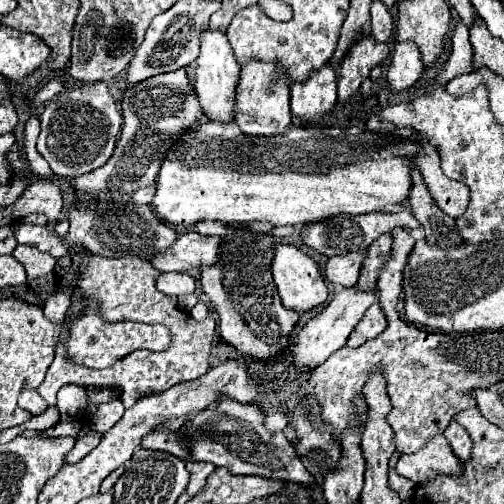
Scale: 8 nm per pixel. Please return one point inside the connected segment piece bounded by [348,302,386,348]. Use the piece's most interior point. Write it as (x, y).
(374, 321)

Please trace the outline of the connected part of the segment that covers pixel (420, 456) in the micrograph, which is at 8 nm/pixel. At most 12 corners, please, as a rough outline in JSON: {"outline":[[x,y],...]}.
{"outline":[[440,434],[402,456],[396,472],[418,486],[462,476],[464,462]]}

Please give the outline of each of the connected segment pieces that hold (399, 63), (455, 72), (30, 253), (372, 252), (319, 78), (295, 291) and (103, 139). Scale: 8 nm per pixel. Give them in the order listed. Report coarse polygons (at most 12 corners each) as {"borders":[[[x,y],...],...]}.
{"borders":[[[396,42],[388,82],[408,90],[422,78],[424,66],[412,42]],[[458,22],[438,84],[474,72],[468,28]],[[18,246],[14,258],[30,280],[50,274],[54,256],[34,246]],[[382,234],[368,247],[358,288],[376,289],[394,238]],[[330,64],[290,88],[292,114],[316,122],[336,106]],[[276,244],[272,274],[282,304],[296,312],[328,298],[316,260]],[[104,82],[48,102],[38,152],[82,176],[112,156],[122,114]]]}

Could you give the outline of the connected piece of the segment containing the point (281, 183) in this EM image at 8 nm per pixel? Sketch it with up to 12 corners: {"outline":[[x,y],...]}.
{"outline":[[186,130],[154,210],[306,226],[408,200],[418,140]]}

